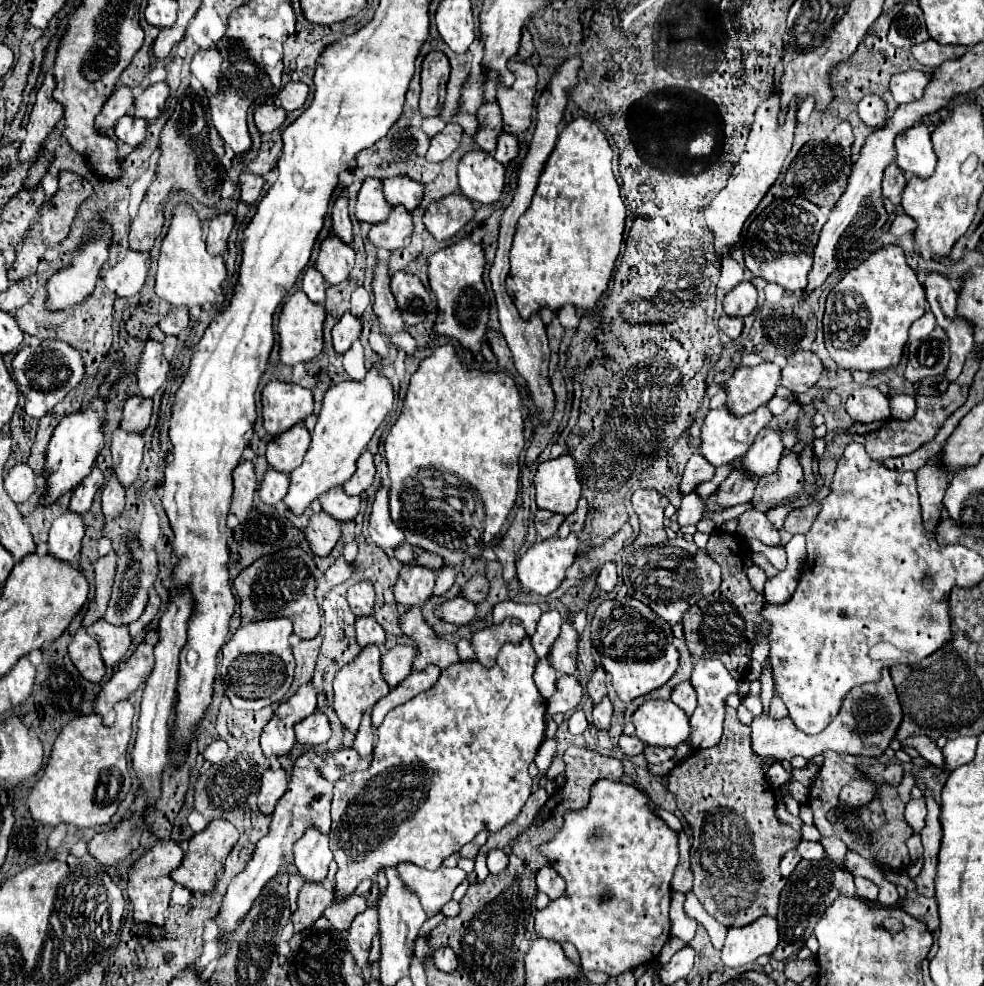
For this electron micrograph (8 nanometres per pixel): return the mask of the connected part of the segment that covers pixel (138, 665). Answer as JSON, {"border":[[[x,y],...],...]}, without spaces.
{"border":[[[148,631],[144,641],[138,645],[134,655],[128,659],[128,663],[112,675],[112,679],[102,687],[94,701],[94,711],[102,715],[102,721],[106,725],[112,725],[116,719],[114,705],[122,699],[128,699],[138,687],[144,687],[146,679],[152,673],[154,667],[154,647],[160,641],[158,631]]]}

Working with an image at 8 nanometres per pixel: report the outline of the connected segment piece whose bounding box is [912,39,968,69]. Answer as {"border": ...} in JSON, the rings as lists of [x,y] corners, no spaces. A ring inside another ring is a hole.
{"border":[[[928,39],[928,41],[912,47],[912,55],[916,57],[916,61],[922,63],[922,65],[928,65],[932,69],[940,67],[944,61],[960,59],[962,55],[966,55],[966,51],[968,51],[968,47],[964,47],[964,45],[948,45],[948,47],[944,47],[940,43],[936,43],[934,39]]]}

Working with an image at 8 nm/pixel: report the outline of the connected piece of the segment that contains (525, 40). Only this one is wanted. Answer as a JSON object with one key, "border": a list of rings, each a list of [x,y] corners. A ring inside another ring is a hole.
{"border":[[[528,29],[522,31],[522,43],[520,43],[520,51],[516,55],[516,61],[528,61],[534,53],[534,45],[532,45],[532,35]]]}

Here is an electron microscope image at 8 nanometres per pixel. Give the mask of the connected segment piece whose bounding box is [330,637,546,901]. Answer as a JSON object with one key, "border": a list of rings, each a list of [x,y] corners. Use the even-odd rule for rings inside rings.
{"border":[[[528,637],[520,645],[504,645],[502,651],[500,651],[500,655],[498,655],[496,665],[490,667],[490,669],[486,669],[478,661],[464,661],[464,663],[460,661],[460,663],[444,669],[440,673],[440,679],[438,679],[438,683],[434,687],[430,687],[428,691],[422,691],[420,695],[416,695],[408,703],[392,709],[384,717],[382,725],[376,729],[374,759],[370,763],[370,767],[366,771],[356,771],[356,773],[346,775],[346,779],[340,779],[338,785],[336,785],[336,789],[334,789],[330,849],[334,853],[334,861],[338,863],[338,873],[336,873],[336,901],[340,901],[342,897],[352,895],[354,889],[360,885],[360,881],[374,879],[376,873],[382,867],[394,867],[400,861],[408,861],[408,863],[414,863],[418,867],[436,871],[436,867],[440,867],[446,857],[458,853],[462,849],[462,845],[470,843],[480,831],[496,833],[504,825],[508,825],[512,819],[516,819],[516,815],[520,813],[520,809],[524,807],[526,799],[532,793],[532,777],[528,773],[528,767],[530,767],[530,763],[534,763],[536,751],[538,751],[538,747],[544,741],[544,729],[546,729],[546,701],[536,691],[534,681],[532,681],[536,661],[538,661],[538,657],[536,657],[536,653],[534,653]]]}

